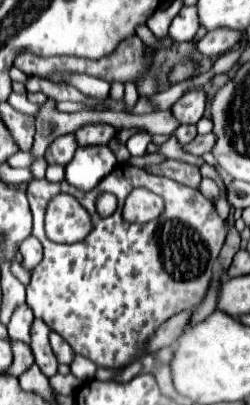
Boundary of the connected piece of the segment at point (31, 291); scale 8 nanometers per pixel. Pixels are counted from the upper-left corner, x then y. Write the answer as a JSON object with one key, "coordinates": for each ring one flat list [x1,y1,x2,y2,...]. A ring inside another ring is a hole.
{"coordinates":[[116,166,108,176,104,176,104,180,96,188,92,188,92,192,80,192,78,188,72,188,72,184,68,184,66,180,48,182,46,178,42,178,42,180,32,180,28,184,26,194,31,213,34,214,32,234,44,246,44,258,31,272,30,283,26,287,26,302,32,306,36,318,42,318,50,326,50,330,58,332,72,346,72,350,76,354,86,356,96,366,120,370,120,368,132,364,134,360,140,360,142,356,148,354,148,350,146,350,148,340,154,336,154,332,156,332,156,328,160,328,160,324,164,324,168,318,172,318,174,314,178,314,182,310,198,306,204,300,210,280,212,280,212,272,214,272,218,254,226,240,226,228,224,228,224,220,218,216,214,204,208,202,198,190,178,184,170,178,146,174,142,168],[138,186,146,186,148,190,158,192,166,202,164,214,158,220,148,222,144,226,130,224,122,218,122,204,124,204,126,196],[58,192,76,196,80,204,88,210,88,214,92,218,92,232,86,236,84,242,56,244,46,238,44,226,42,226,44,212,46,212,48,200],[102,192,112,192,118,196,118,210,108,218,100,218,94,208,96,198],[162,234,166,234,166,260,162,254,162,248,164,248,162,240,160,240]]}

